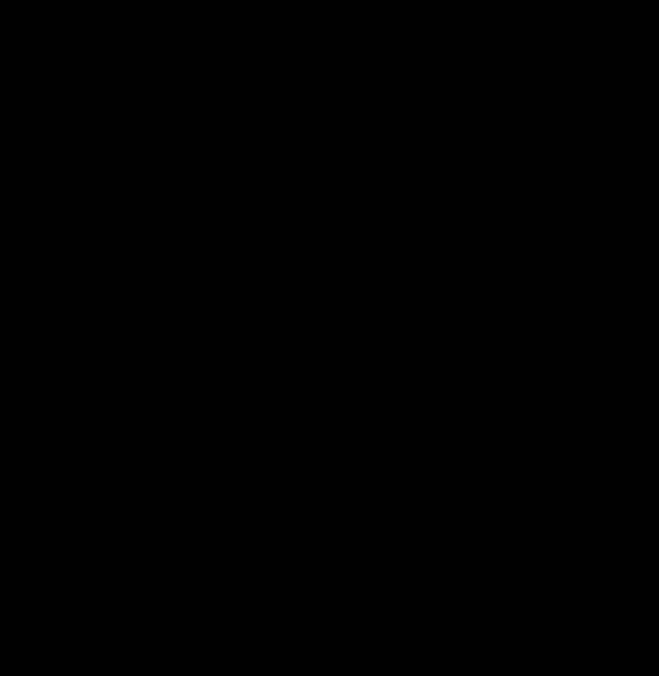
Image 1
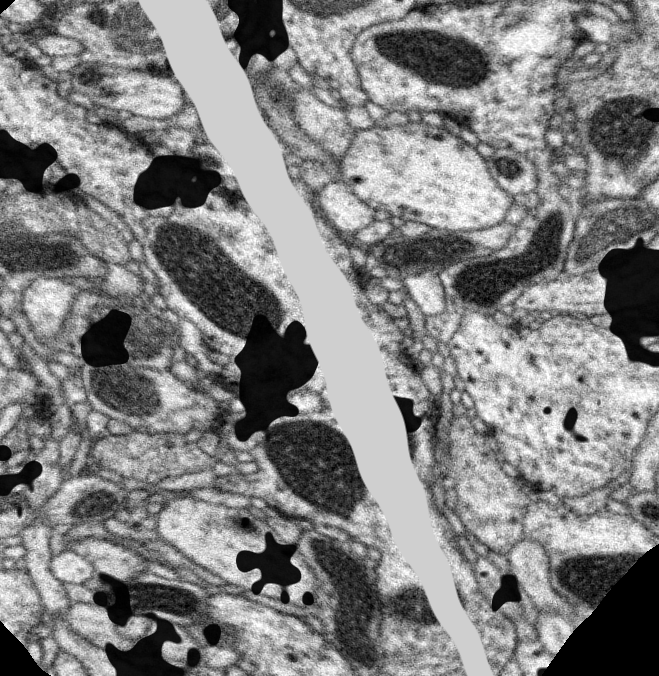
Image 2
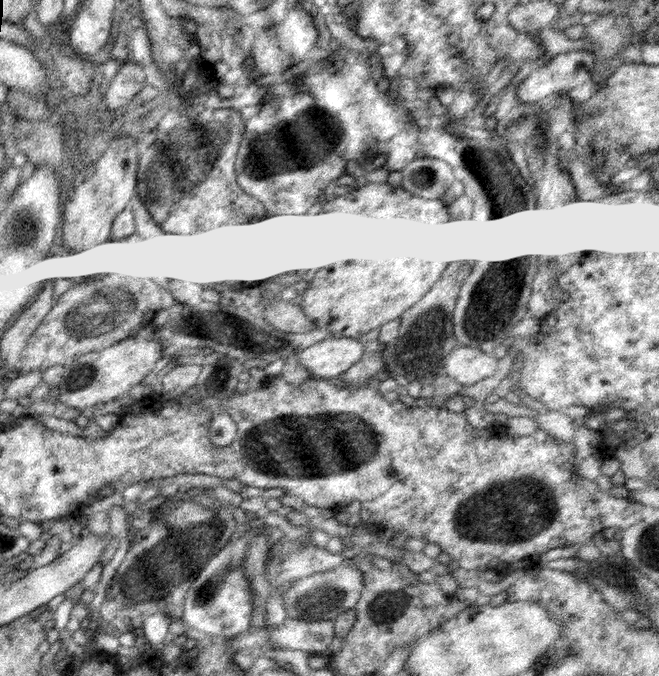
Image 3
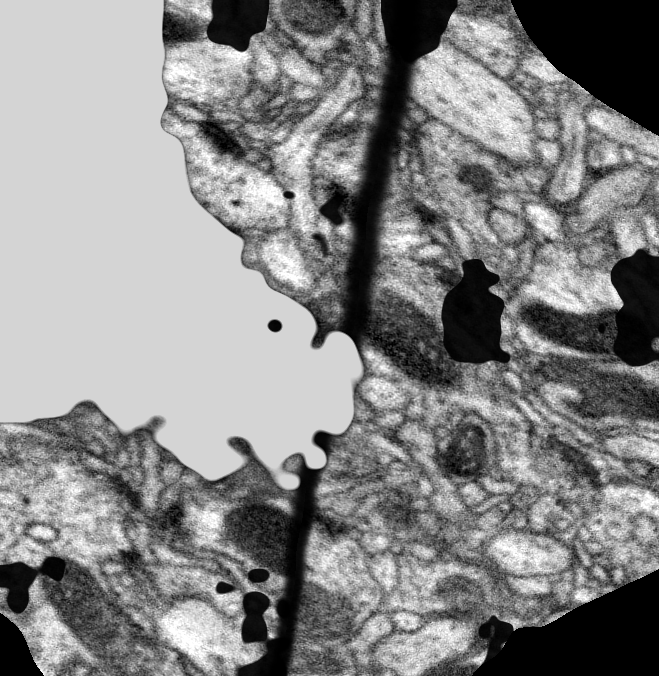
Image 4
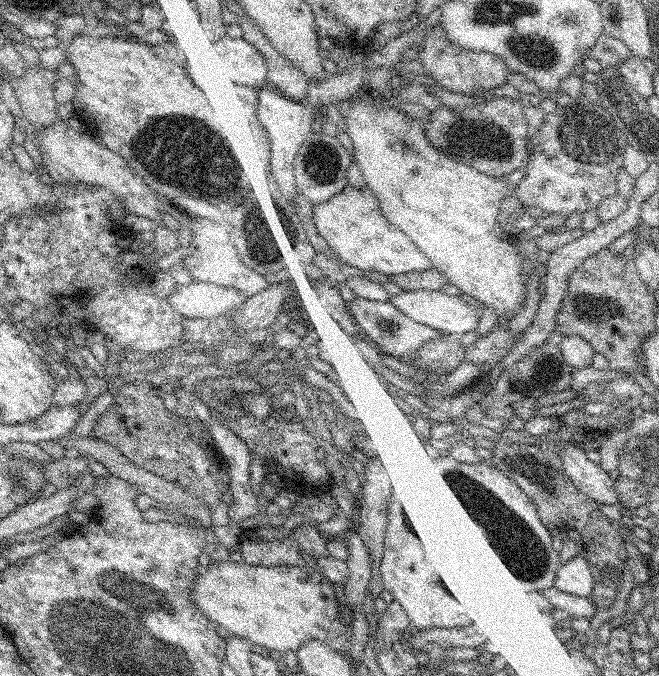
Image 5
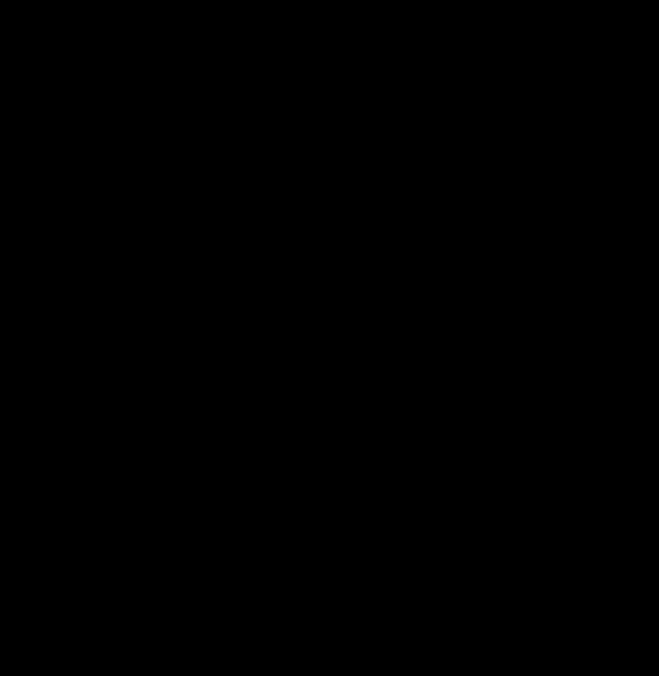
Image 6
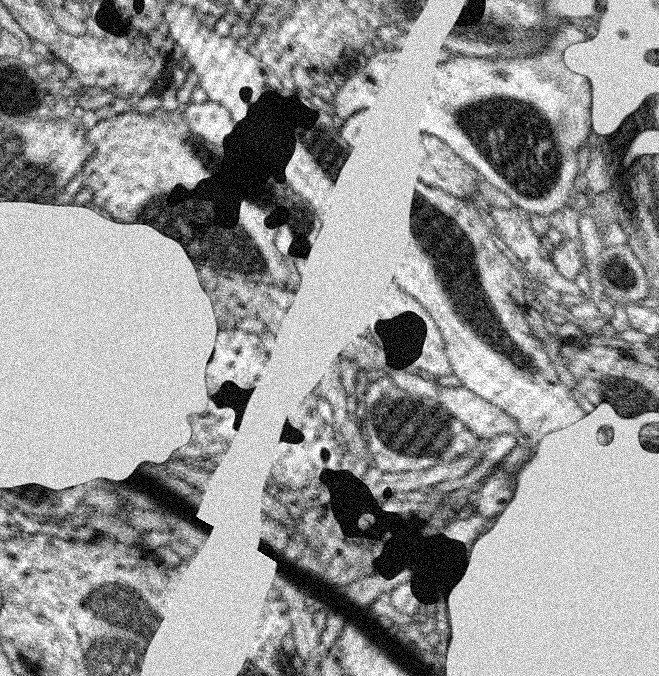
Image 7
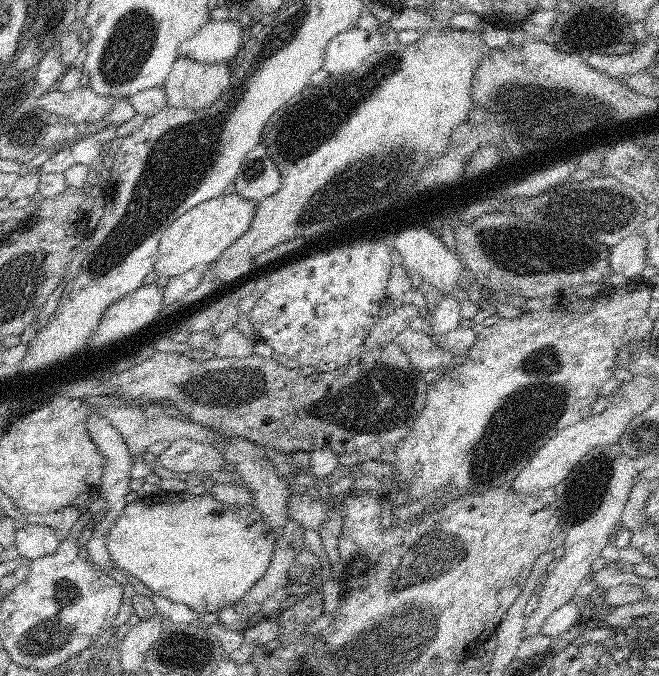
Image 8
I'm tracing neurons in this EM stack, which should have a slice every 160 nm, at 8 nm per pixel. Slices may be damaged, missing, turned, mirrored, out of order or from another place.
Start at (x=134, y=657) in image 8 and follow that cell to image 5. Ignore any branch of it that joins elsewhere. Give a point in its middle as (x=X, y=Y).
(x=316, y=660)

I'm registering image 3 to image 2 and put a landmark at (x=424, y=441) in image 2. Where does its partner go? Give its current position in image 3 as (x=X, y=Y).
(x=564, y=470)

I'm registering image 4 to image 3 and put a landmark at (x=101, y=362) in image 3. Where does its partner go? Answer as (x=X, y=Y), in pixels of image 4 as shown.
(x=501, y=556)

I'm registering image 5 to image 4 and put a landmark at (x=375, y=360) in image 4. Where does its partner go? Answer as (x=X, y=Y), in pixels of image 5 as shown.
(x=415, y=353)

